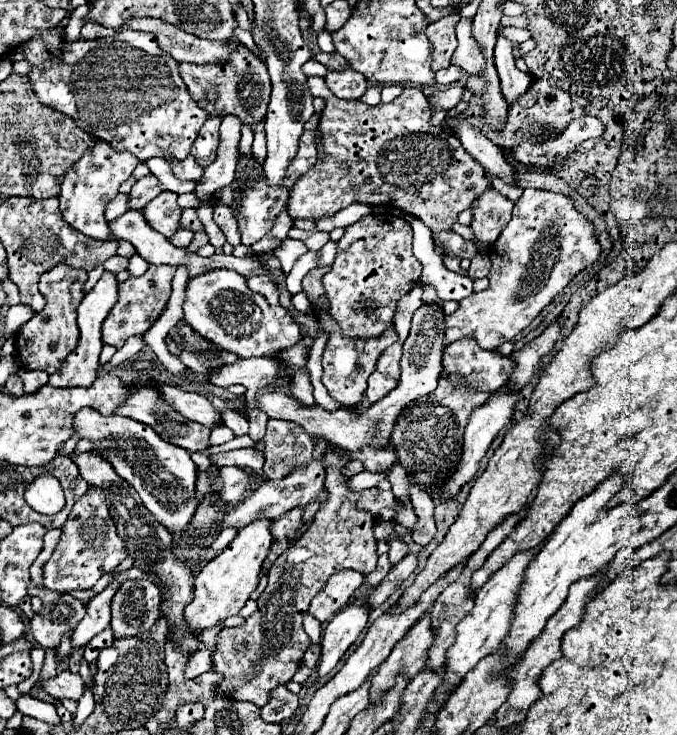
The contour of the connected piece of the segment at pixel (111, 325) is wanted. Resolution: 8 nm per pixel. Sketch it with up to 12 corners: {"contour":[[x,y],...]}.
{"contour":[[151,265],[119,285],[101,327],[121,349],[163,313],[175,267]]}

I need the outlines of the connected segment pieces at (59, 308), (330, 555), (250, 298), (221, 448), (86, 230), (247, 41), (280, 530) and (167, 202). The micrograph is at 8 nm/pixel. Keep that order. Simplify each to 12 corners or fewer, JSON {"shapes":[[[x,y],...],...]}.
{"shapes":[[[87,273],[39,279],[47,305],[17,333],[25,369],[55,373],[77,347]],[[327,453],[327,501],[223,627],[215,693],[259,709],[293,679],[303,615],[333,573],[367,575],[375,519]],[[229,269],[189,281],[185,321],[239,357],[303,333]],[[249,435],[236,436],[229,442],[201,451],[203,455],[254,447]],[[95,145],[65,175],[63,219],[93,239],[111,239],[105,205],[137,157]],[[237,27],[233,35],[239,37],[243,45],[253,49],[259,57],[261,51],[259,47],[253,43],[251,31]],[[303,509],[271,521],[275,539],[289,537],[301,527]],[[159,193],[145,221],[167,239],[177,231],[181,209],[175,193]]]}

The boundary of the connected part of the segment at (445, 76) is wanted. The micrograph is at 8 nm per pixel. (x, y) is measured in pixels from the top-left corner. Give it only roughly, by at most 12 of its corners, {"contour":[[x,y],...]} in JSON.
{"contour":[[457,65],[435,73],[435,85],[459,81],[463,71]]}

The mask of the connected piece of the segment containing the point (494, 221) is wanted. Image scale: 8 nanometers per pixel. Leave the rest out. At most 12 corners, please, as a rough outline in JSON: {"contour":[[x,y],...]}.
{"contour":[[495,189],[475,197],[471,229],[489,249],[511,221],[513,201]]}

